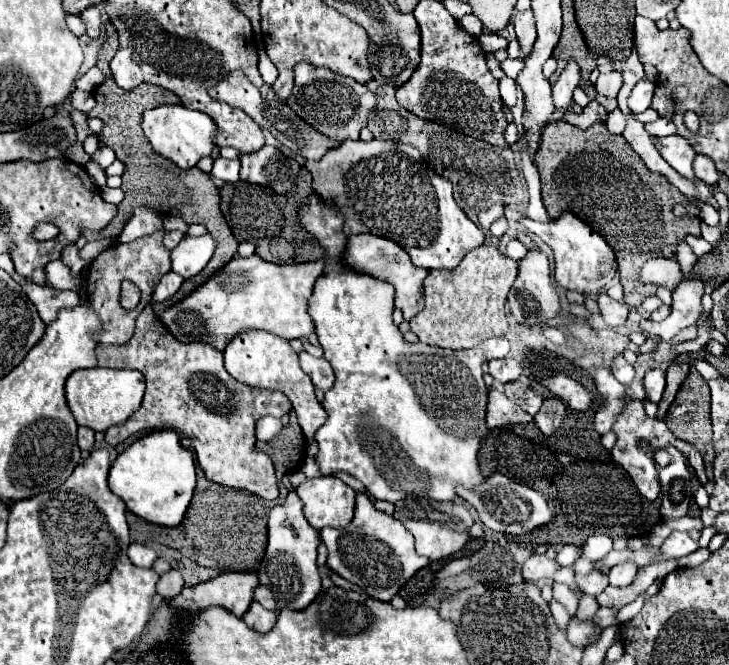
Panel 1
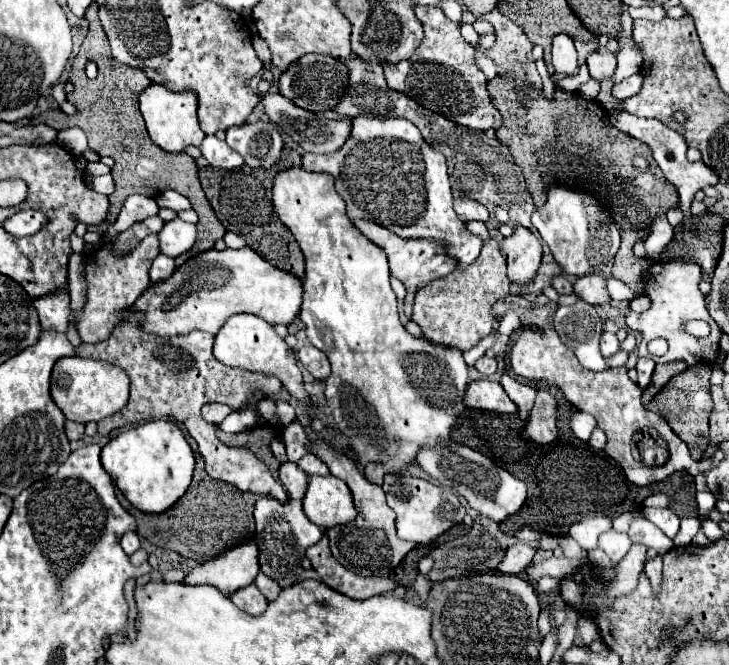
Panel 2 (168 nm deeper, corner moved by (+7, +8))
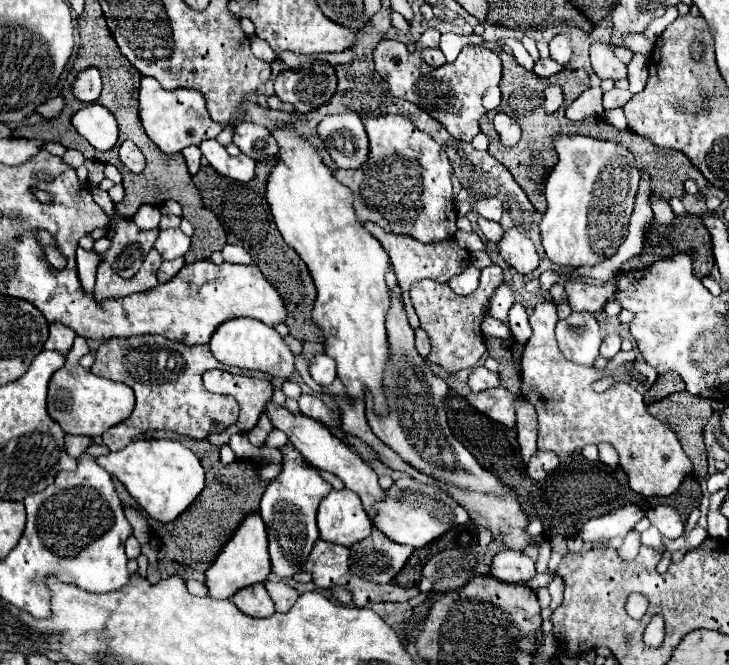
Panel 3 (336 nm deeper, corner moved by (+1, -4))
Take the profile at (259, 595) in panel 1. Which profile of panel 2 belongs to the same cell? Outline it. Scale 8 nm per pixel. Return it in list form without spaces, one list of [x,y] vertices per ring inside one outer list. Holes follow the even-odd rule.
[[[262,572],[256,576],[254,584],[258,586],[258,590],[260,590],[268,600],[276,600],[276,598],[278,598],[278,594],[280,594],[280,590],[282,590],[282,588],[276,584],[276,580],[272,580],[272,578],[264,576]]]

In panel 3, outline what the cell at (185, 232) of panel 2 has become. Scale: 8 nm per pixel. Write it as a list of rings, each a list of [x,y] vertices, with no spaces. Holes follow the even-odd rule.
[[[180,228],[160,230],[160,236],[154,244],[154,248],[160,252],[164,260],[174,260],[184,256],[190,250],[190,246],[192,246],[192,240]]]

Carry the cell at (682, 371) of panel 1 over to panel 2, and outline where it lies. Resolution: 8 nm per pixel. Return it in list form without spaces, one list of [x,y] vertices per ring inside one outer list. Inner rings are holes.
[[[668,362],[668,364],[656,364],[656,370],[654,370],[654,376],[652,376],[652,380],[650,380],[650,386],[644,390],[644,394],[642,394],[642,404],[648,404],[652,398],[654,398],[654,394],[672,378],[672,376],[676,376],[676,374],[680,374],[680,372],[684,372],[688,366],[684,364],[684,362]]]

